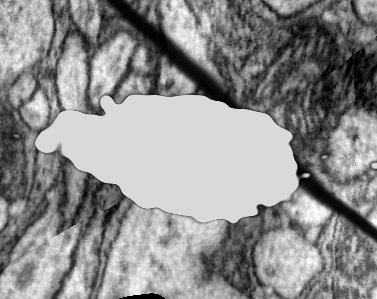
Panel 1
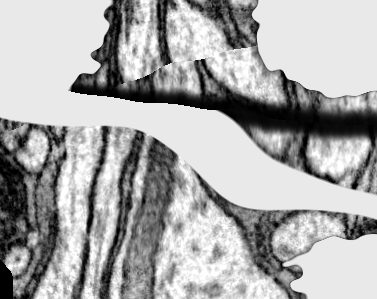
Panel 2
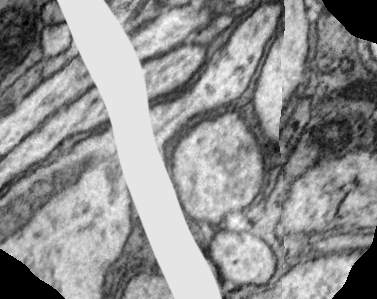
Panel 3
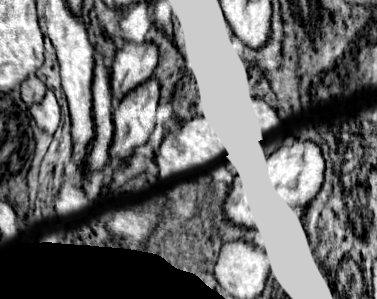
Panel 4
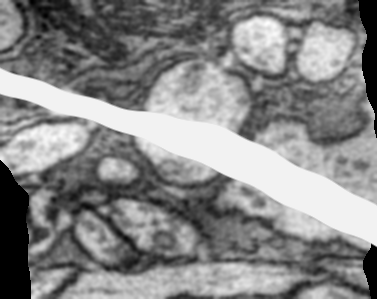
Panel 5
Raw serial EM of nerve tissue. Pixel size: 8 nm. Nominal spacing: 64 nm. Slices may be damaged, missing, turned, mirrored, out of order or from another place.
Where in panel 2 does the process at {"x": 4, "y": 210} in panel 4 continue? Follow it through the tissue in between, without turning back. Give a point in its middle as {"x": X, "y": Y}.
{"x": 17, "y": 258}

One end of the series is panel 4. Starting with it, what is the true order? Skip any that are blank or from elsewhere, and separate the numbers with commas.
4, 5, 1, 3, 2

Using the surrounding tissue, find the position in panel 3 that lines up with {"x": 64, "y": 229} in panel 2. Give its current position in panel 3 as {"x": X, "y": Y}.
{"x": 11, "y": 115}

